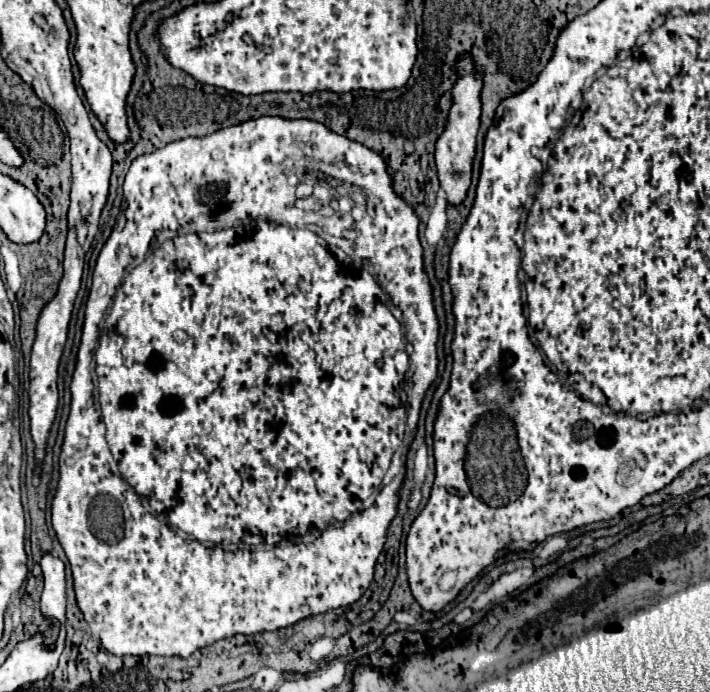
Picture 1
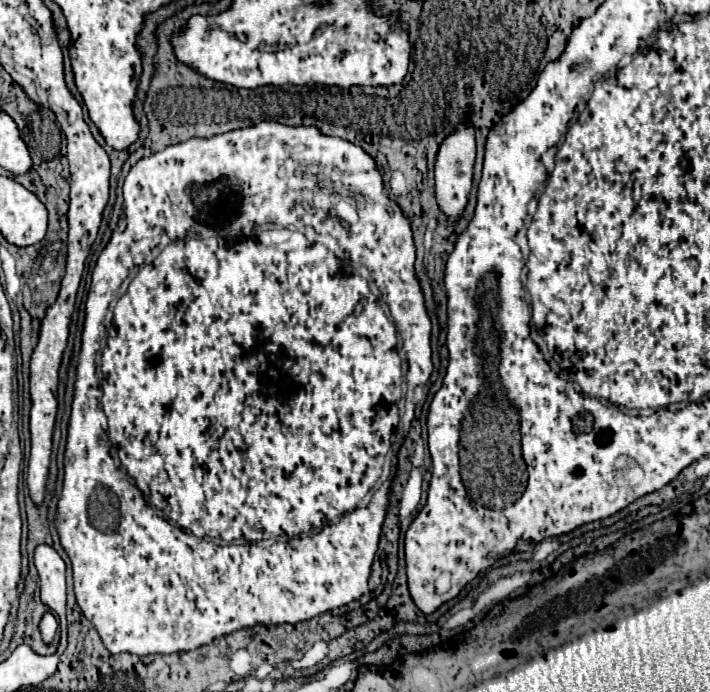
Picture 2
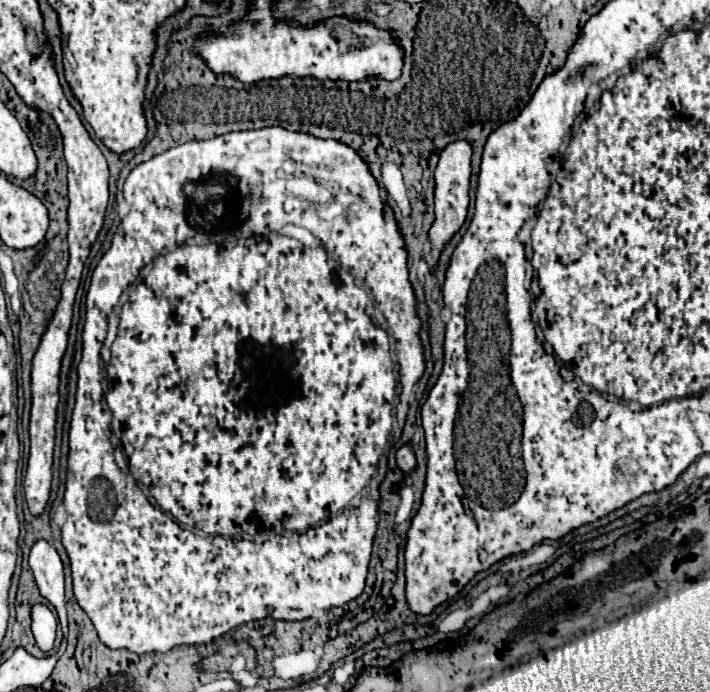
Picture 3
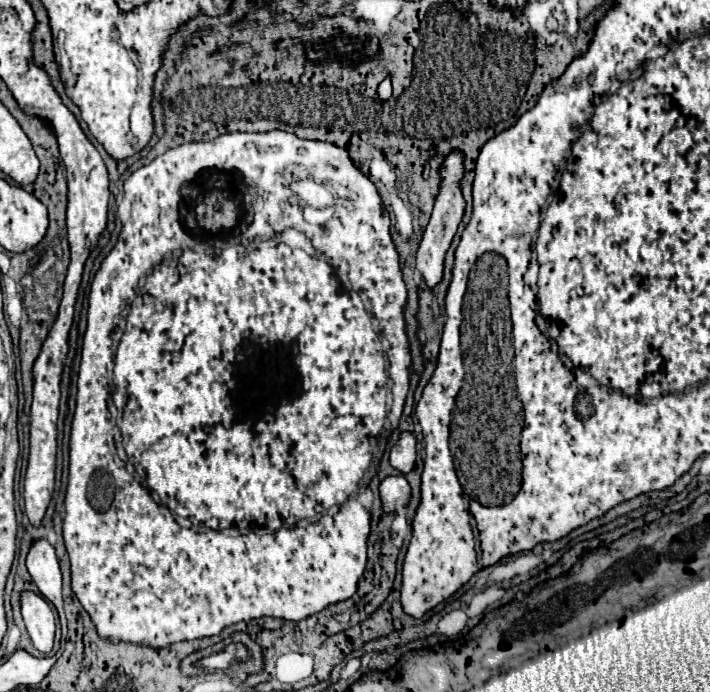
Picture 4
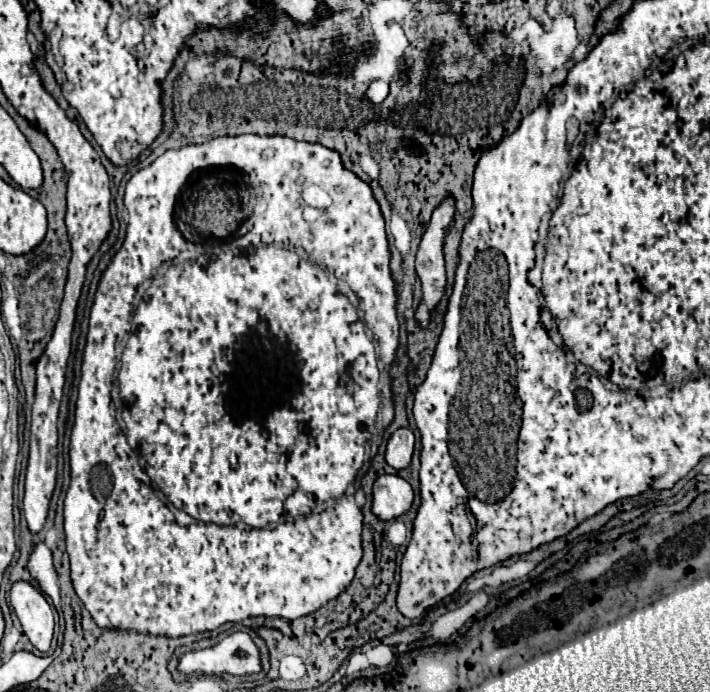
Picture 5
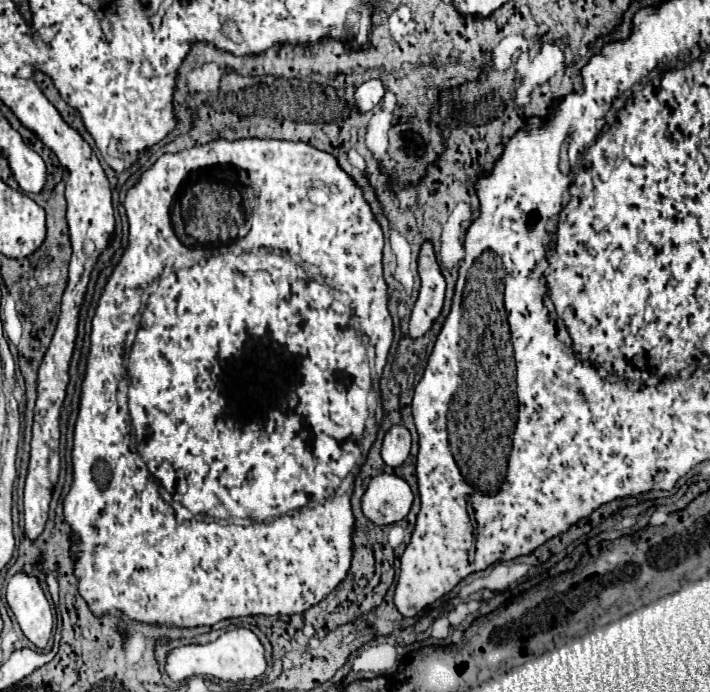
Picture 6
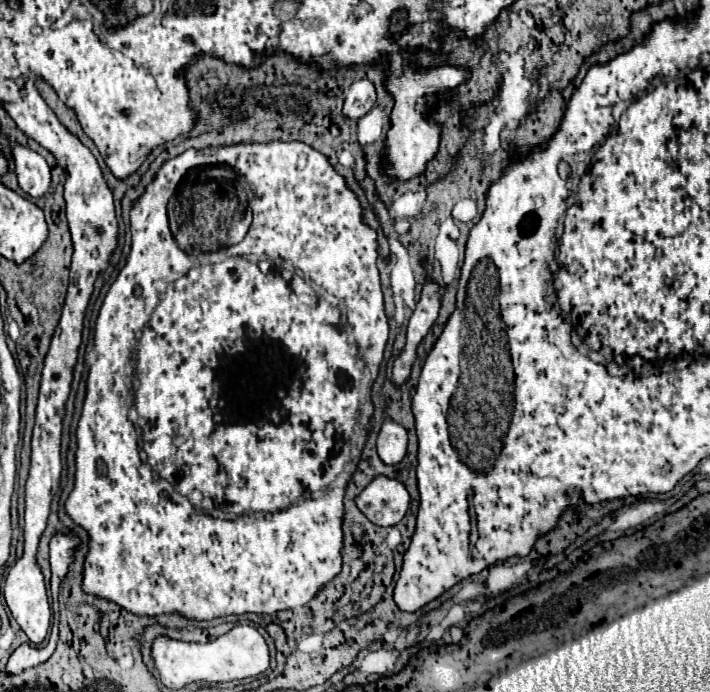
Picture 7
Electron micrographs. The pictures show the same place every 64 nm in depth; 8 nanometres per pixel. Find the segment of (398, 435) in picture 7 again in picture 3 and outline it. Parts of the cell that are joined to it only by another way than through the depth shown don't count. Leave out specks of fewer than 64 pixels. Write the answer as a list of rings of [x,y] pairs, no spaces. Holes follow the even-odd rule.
[[[406,444],[402,446],[398,452],[396,452],[396,460],[398,460],[398,466],[404,470],[404,474],[410,474],[414,464],[416,464],[416,458],[414,458],[414,452],[412,452],[412,446]]]

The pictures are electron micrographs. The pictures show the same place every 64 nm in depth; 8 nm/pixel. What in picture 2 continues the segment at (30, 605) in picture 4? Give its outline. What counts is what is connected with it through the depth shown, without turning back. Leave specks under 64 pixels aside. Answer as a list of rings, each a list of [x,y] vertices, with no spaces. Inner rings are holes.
[[[44,614],[42,622],[40,622],[40,632],[42,632],[42,640],[44,640],[46,644],[48,644],[48,642],[52,642],[56,628],[58,628],[56,618],[54,618],[52,614]]]

